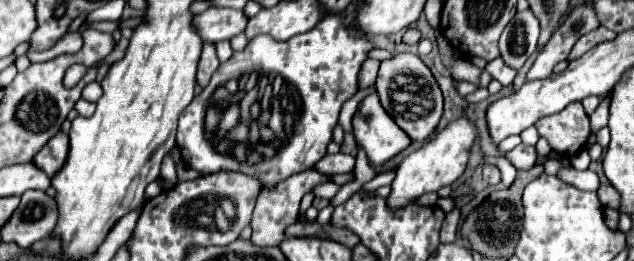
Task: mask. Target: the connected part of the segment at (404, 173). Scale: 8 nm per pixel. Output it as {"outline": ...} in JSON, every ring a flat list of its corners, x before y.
{"outline":[[458,117,456,121,448,123,440,133,436,133,434,139,426,141,422,147,412,151,396,171,396,179,392,183,392,195,388,197,390,207,400,209,424,193,438,191,444,185,452,185,466,169,470,147,474,145,476,137,478,137,476,125,466,117]]}

